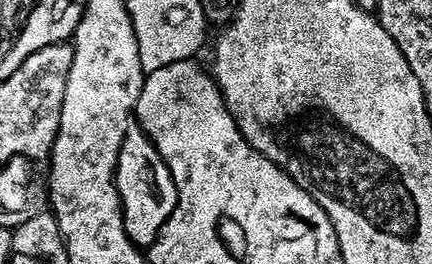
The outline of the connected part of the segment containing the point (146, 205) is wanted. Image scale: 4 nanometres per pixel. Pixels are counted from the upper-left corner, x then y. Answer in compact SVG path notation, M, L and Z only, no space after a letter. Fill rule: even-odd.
M132 118L124 128L124 139L117 156L117 170L114 183L121 200L124 232L129 240L141 248L148 248L162 229L164 222L171 216L178 201L175 180L166 164L162 163L155 144L148 139L146 132Z

